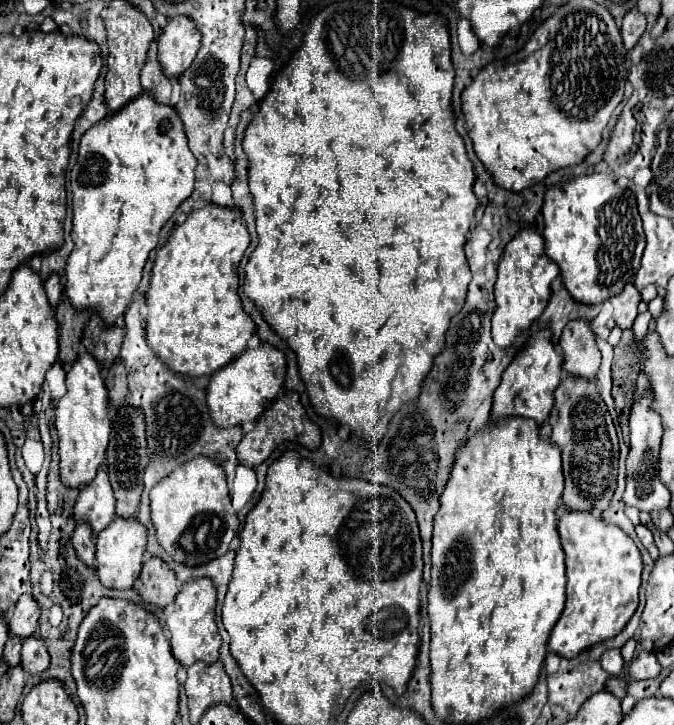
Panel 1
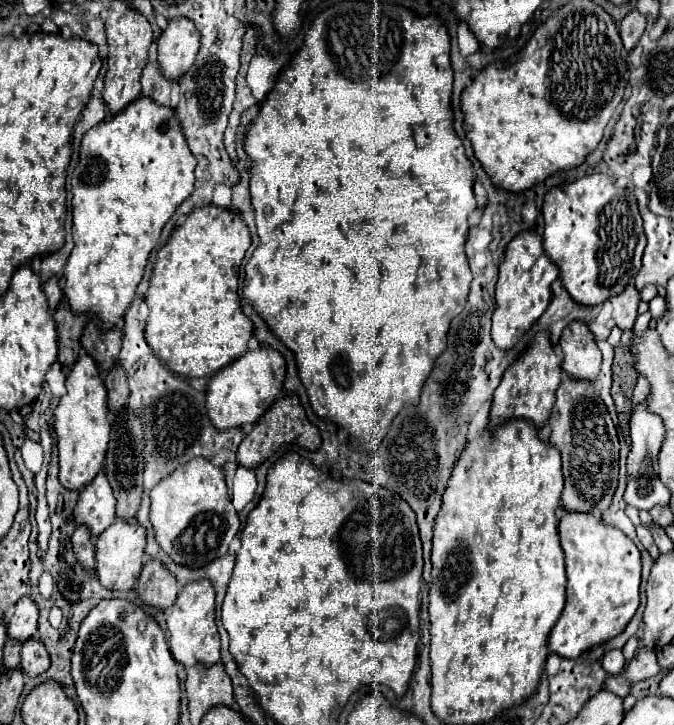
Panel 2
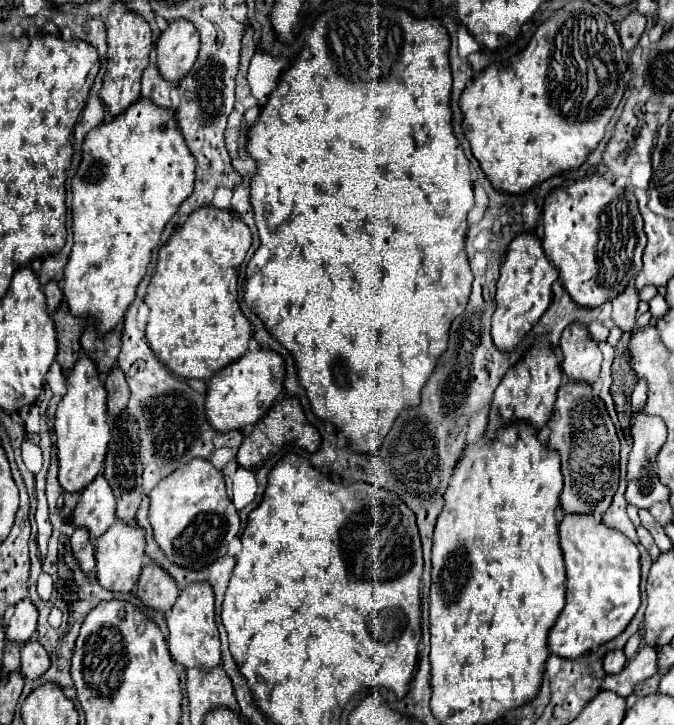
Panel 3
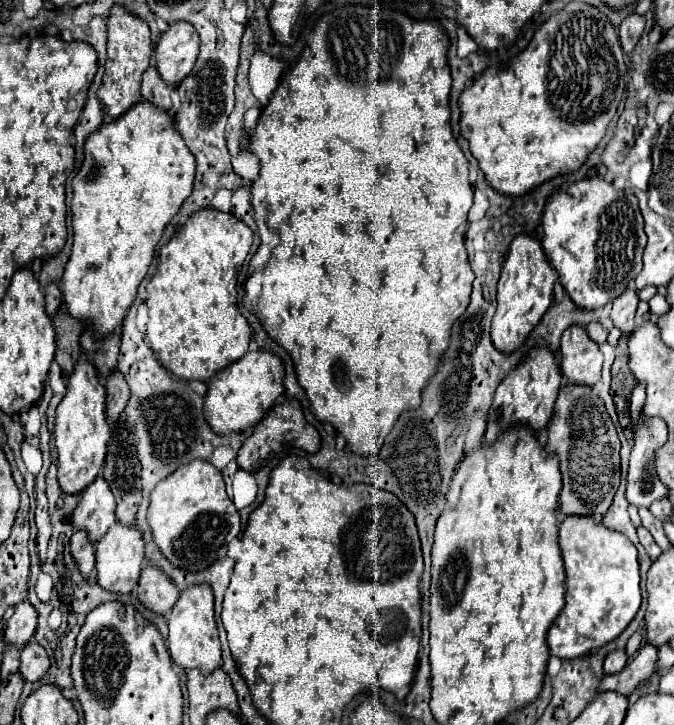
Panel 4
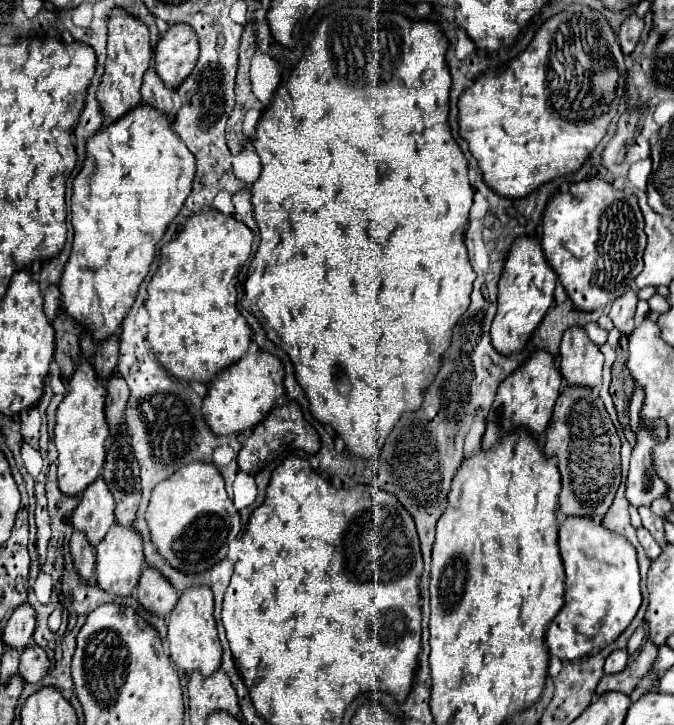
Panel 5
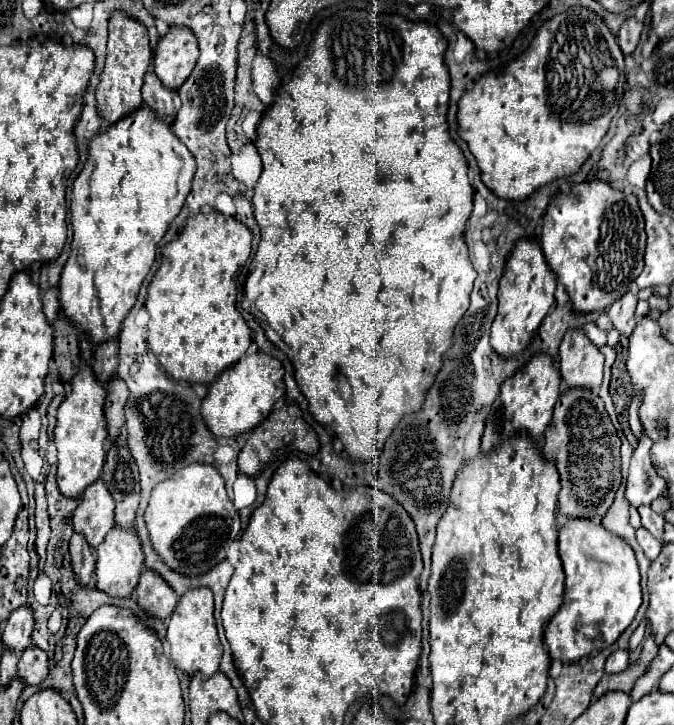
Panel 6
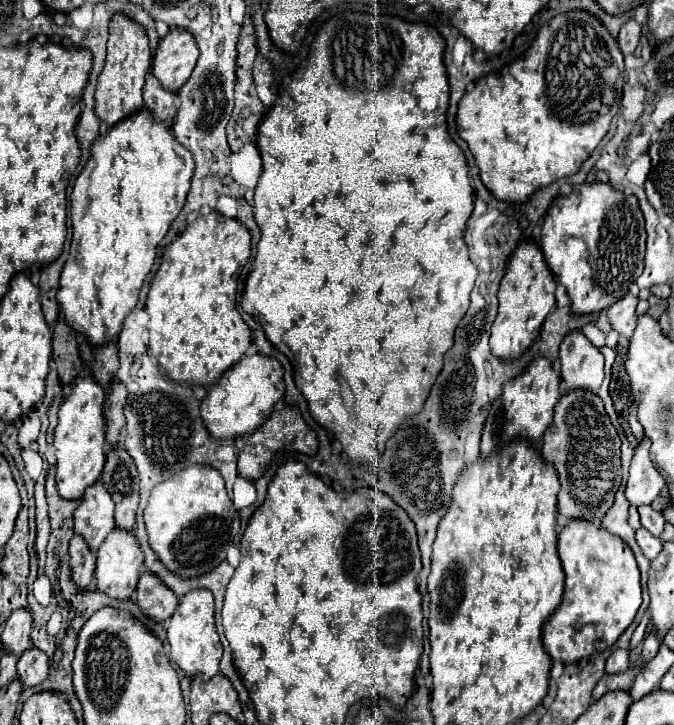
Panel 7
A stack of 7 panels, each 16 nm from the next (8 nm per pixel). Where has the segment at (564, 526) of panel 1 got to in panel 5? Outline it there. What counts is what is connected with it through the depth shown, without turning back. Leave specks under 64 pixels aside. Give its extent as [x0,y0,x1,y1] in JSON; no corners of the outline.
[546,516,640,660]

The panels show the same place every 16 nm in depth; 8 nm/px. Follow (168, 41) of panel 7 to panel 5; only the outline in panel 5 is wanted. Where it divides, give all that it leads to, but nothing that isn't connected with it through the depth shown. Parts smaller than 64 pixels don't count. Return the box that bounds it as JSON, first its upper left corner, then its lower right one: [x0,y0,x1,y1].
[156,24,198,88]

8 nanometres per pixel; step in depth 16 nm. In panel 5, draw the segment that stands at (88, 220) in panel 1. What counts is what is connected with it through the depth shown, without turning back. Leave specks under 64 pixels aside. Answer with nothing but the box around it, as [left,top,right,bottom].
[60,102,196,340]

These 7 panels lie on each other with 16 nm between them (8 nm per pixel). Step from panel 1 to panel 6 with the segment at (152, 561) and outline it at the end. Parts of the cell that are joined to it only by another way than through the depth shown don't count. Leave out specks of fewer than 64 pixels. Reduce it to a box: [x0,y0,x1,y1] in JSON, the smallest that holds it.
[136,568,178,618]

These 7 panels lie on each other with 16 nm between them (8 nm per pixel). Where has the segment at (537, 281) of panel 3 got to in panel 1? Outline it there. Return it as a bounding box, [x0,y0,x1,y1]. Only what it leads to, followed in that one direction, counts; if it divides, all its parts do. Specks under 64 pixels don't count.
[492,228,558,346]

